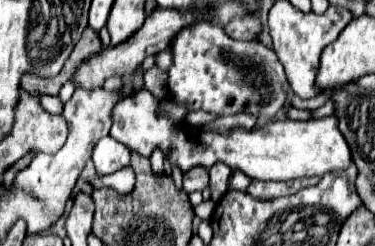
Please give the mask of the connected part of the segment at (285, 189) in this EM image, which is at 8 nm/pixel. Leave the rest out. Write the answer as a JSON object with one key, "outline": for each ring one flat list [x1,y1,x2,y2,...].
{"outline":[[298,178,298,180,284,180,284,182,264,182,264,180,254,180,248,186,248,194,252,194,254,198,262,198,262,200,270,200,270,198,278,198,278,196,290,196,296,194,298,190,318,184,320,178]]}

